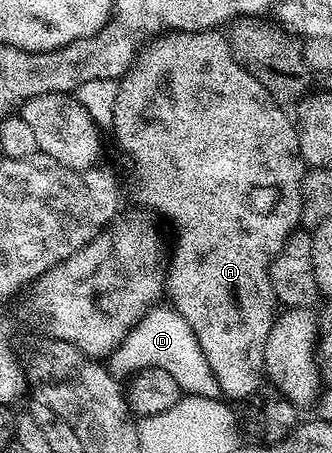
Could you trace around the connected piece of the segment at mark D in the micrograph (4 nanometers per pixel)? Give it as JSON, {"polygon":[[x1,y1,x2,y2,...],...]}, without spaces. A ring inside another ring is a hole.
{"polygon":[[172,308,166,310,151,309,138,323,130,329,129,334,120,345,109,355,108,366,115,375,137,375,146,370,163,370,180,384,187,395,195,398,218,398,222,389,214,379,212,368,186,321]]}

